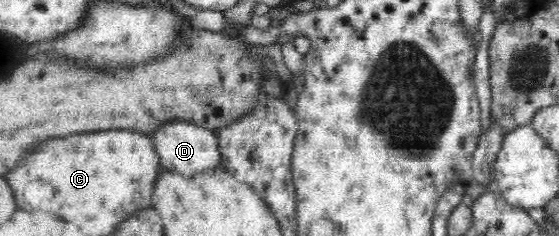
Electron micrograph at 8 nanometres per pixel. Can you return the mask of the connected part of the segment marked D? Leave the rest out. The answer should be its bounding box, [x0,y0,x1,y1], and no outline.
[152,120,224,176]

